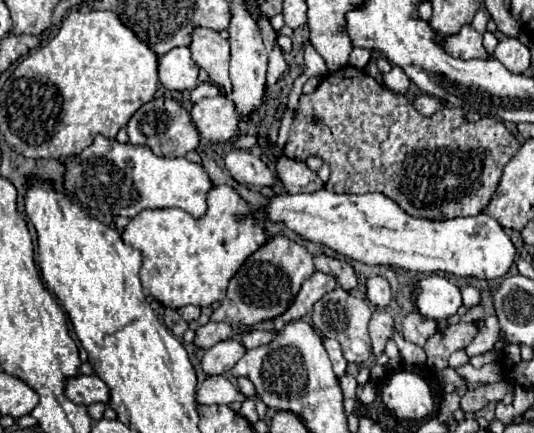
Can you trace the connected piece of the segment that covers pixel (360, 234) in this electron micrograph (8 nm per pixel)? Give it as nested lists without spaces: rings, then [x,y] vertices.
[[[320,190],[314,194],[284,194],[274,196],[266,204],[266,216],[272,222],[284,222],[292,232],[300,234],[302,238],[308,238],[318,244],[326,244],[334,252],[370,264],[370,266],[392,266],[392,268],[404,268],[412,272],[446,272],[454,276],[476,276],[476,278],[502,278],[514,264],[516,246],[512,244],[510,236],[504,232],[504,228],[488,214],[480,212],[478,216],[458,216],[450,220],[428,220],[428,218],[416,218],[406,214],[394,200],[390,200],[384,194],[336,194],[328,190]]]

